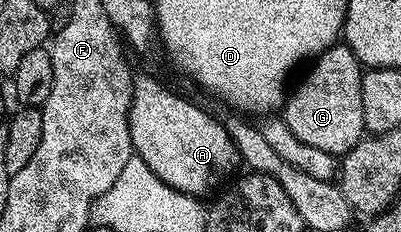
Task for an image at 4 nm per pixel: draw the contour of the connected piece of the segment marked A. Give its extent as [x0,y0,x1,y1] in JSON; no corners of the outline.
[128,75,241,197]

